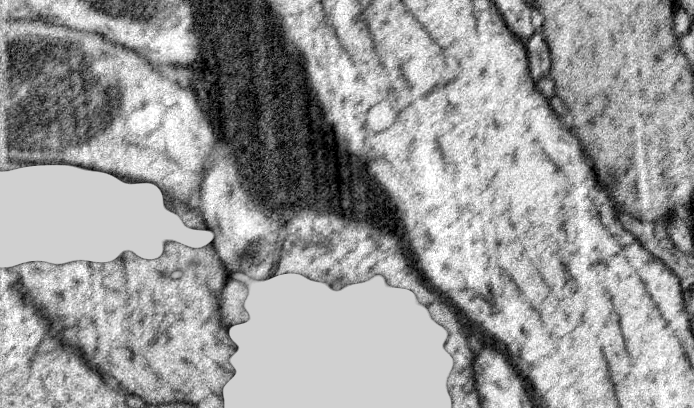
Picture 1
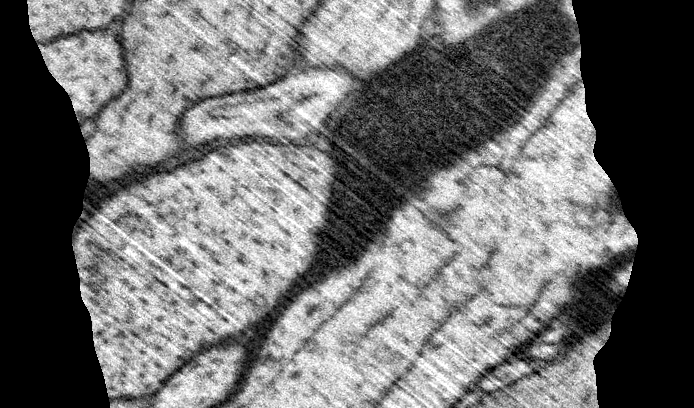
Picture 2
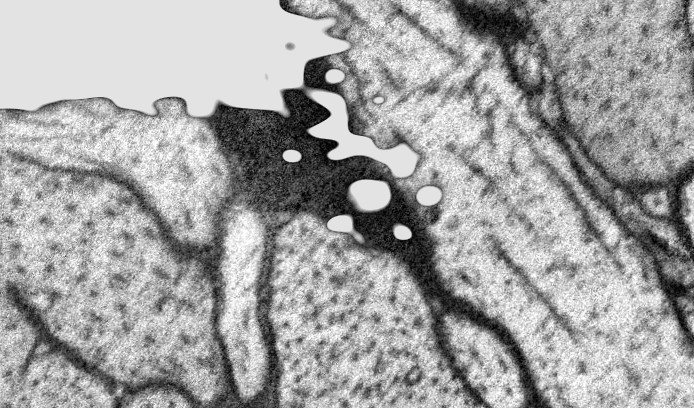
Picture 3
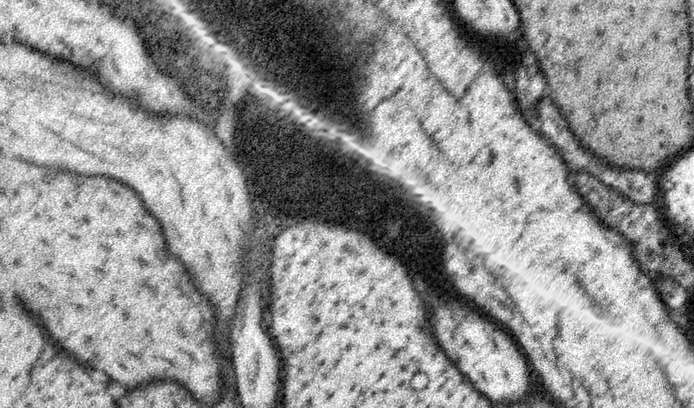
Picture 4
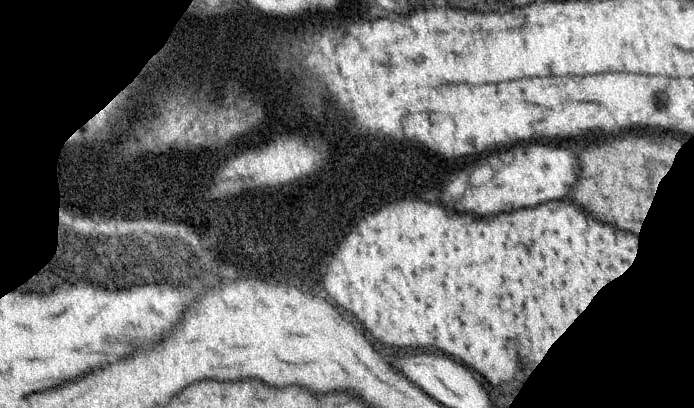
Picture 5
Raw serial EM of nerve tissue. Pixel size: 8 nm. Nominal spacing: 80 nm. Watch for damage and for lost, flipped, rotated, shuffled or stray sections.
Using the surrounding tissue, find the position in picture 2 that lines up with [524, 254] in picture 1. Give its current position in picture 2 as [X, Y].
[331, 387]

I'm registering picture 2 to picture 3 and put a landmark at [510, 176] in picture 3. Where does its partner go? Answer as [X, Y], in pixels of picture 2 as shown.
[405, 359]

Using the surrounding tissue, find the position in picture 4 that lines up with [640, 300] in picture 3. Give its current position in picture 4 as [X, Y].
[633, 295]

